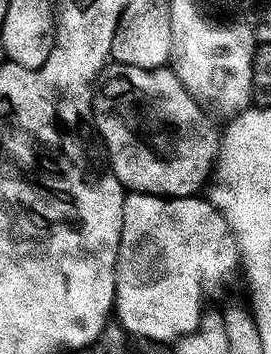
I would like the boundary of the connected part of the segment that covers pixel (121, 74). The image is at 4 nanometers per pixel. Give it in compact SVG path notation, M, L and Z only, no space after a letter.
M111 62L96 76L92 118L109 167L125 190L165 197L195 196L207 182L220 145L221 132L169 66L154 70Z

